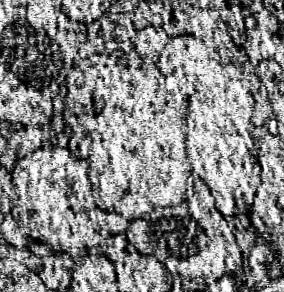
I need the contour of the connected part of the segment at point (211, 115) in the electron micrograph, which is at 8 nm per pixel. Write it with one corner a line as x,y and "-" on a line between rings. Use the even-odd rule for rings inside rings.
186,33
170,37
164,43
158,53
158,67
162,73
180,69
194,83
196,93
192,93
188,103
186,151
192,169
204,183
208,183
216,209
222,211
222,215
232,217
246,213
252,207
260,183
260,167
256,163
250,123
254,99
248,83
244,83
240,71
226,57
212,51
202,39

